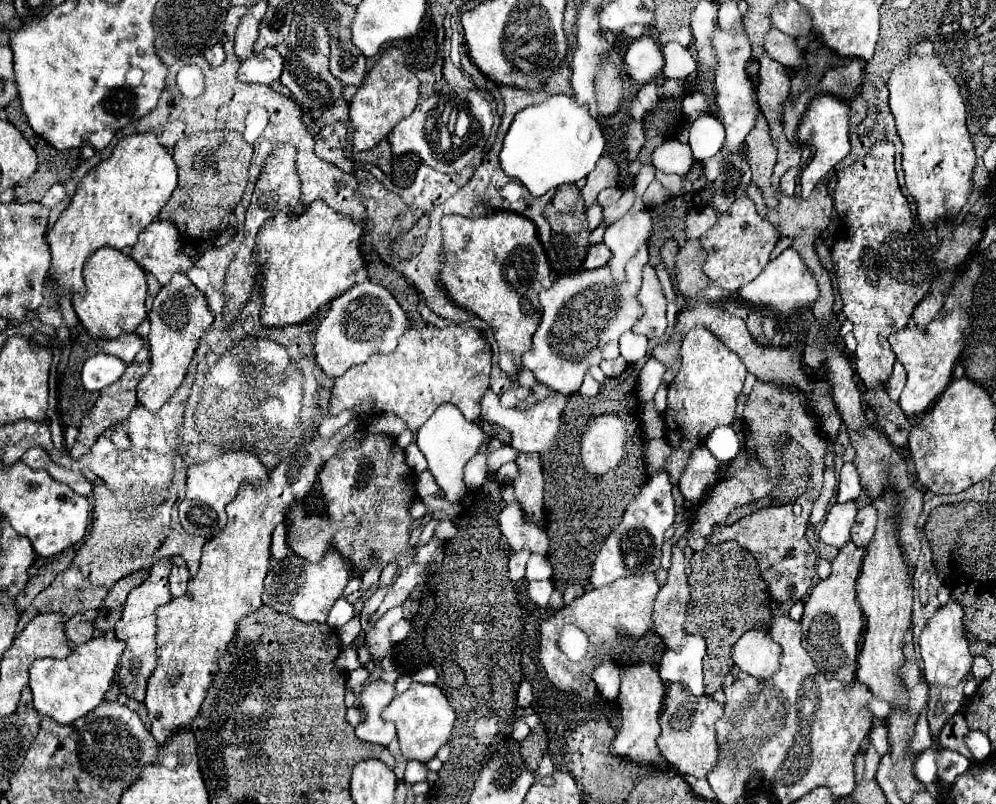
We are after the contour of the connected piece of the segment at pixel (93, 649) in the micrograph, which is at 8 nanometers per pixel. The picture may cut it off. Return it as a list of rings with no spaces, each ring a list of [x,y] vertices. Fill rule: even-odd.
[[[95,637],[83,645],[77,645],[67,659],[33,661],[29,667],[29,687],[33,691],[33,705],[39,715],[47,715],[57,723],[69,725],[93,711],[103,701],[123,651],[123,641],[117,641],[115,637]]]

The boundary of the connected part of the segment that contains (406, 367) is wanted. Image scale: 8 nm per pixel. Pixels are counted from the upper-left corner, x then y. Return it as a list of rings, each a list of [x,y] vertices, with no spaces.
[[[427,325],[427,327],[423,327],[423,329],[407,329],[407,333],[403,333],[403,337],[399,339],[399,345],[397,345],[397,349],[395,349],[393,353],[373,355],[373,357],[369,357],[365,363],[351,367],[345,375],[341,375],[341,377],[335,379],[335,387],[333,387],[331,403],[329,403],[329,413],[331,413],[331,415],[337,415],[337,413],[341,413],[343,409],[355,407],[355,405],[361,403],[363,399],[373,397],[377,409],[379,409],[379,405],[381,405],[381,409],[383,409],[385,413],[393,413],[393,415],[401,417],[401,419],[409,425],[411,431],[417,431],[417,429],[433,415],[433,411],[435,411],[441,403],[453,403],[455,407],[459,407],[459,411],[465,415],[467,421],[479,421],[479,413],[481,413],[481,405],[479,405],[479,403],[481,403],[481,397],[483,397],[485,389],[489,387],[489,371],[491,371],[491,347],[489,347],[489,343],[479,335],[477,329],[473,329],[473,327],[459,327],[459,325],[449,325],[449,327],[443,327],[443,329],[437,329],[437,327],[431,327],[431,325]]]

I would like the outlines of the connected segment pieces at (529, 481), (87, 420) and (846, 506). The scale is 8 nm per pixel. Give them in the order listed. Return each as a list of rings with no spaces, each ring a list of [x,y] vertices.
[[[519,453],[515,459],[519,475],[513,481],[515,499],[523,505],[527,521],[537,521],[543,511],[543,471],[539,453]]]
[[[145,361],[145,363],[129,363],[127,369],[125,369],[125,373],[121,375],[121,379],[101,391],[97,403],[95,403],[95,405],[91,407],[91,411],[81,419],[79,437],[77,437],[75,445],[73,445],[73,449],[69,451],[73,459],[79,459],[83,453],[87,453],[87,451],[91,449],[93,441],[95,441],[107,427],[111,427],[111,425],[115,425],[115,423],[119,423],[119,421],[125,421],[125,419],[129,417],[129,413],[137,407],[137,391],[135,391],[135,387],[137,387],[137,383],[141,381],[141,377],[143,377],[147,371],[149,371],[149,361]]]
[[[849,501],[849,503],[835,503],[829,513],[827,513],[827,519],[821,527],[821,533],[819,533],[819,539],[827,545],[833,545],[837,549],[845,547],[849,541],[851,541],[851,525],[855,521],[855,515],[857,515],[857,509],[855,509],[855,503]]]

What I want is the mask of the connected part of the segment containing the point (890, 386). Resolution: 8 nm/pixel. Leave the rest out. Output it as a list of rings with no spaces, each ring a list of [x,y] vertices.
[[[895,361],[893,373],[889,375],[889,379],[887,379],[887,383],[885,383],[885,389],[887,389],[889,397],[891,397],[891,401],[895,401],[895,403],[899,401],[899,395],[901,395],[903,387],[905,387],[905,379],[907,379],[907,375],[905,375],[903,365],[901,365],[899,361]]]

